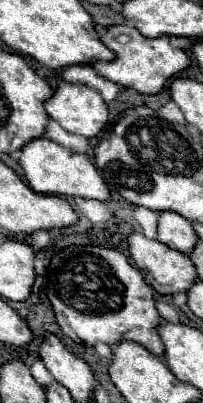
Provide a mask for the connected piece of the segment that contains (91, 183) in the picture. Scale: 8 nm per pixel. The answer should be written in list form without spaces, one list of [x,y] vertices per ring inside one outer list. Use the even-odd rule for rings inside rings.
[[[34,138],[20,150],[20,166],[32,190],[40,194],[56,194],[56,196],[80,196],[94,200],[108,200],[110,192],[98,174],[96,166],[86,154],[78,154],[68,150],[48,138]]]

